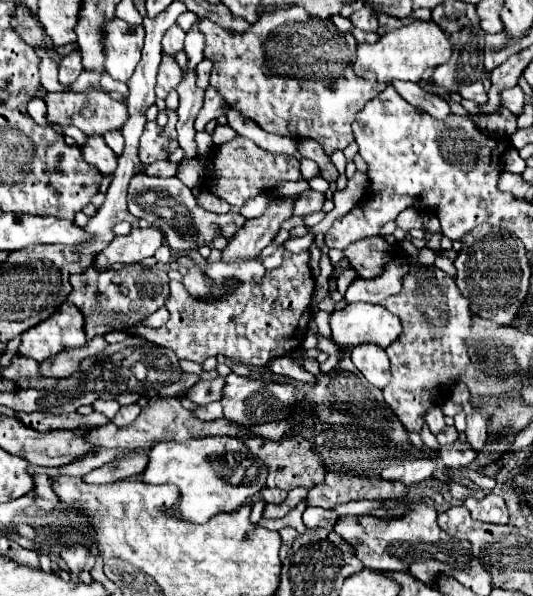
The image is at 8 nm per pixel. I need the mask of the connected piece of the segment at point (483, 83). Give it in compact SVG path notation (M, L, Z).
M481 78L481 80L477 80L475 84L463 86L463 88L459 90L459 94L461 94L463 98L467 98L467 100L477 102L477 104L485 104L485 102L487 102L487 92L489 92L489 88L491 88L489 78Z

